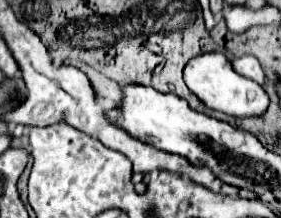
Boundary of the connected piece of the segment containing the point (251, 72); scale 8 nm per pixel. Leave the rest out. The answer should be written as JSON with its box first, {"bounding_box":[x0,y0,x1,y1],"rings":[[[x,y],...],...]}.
{"bounding_box":[233,55,265,85],"rings":[[[245,55],[245,57],[239,57],[239,59],[233,59],[233,69],[239,75],[257,81],[259,85],[265,83],[265,73],[263,73],[263,69],[261,69],[261,65],[259,65],[259,61],[255,57]]]}

